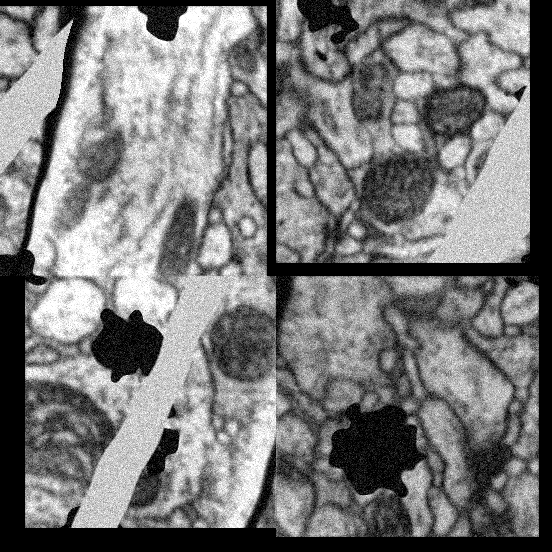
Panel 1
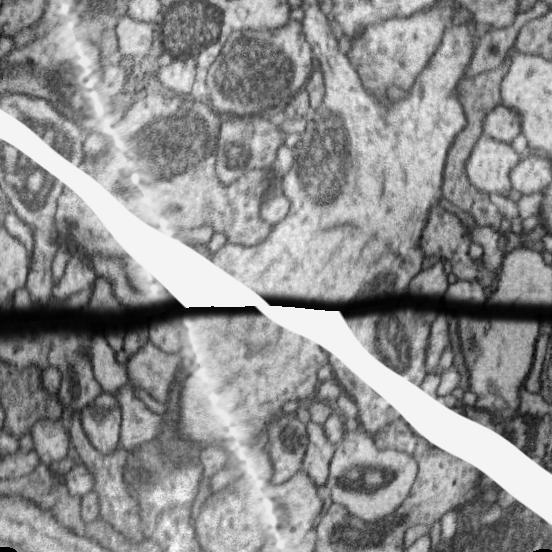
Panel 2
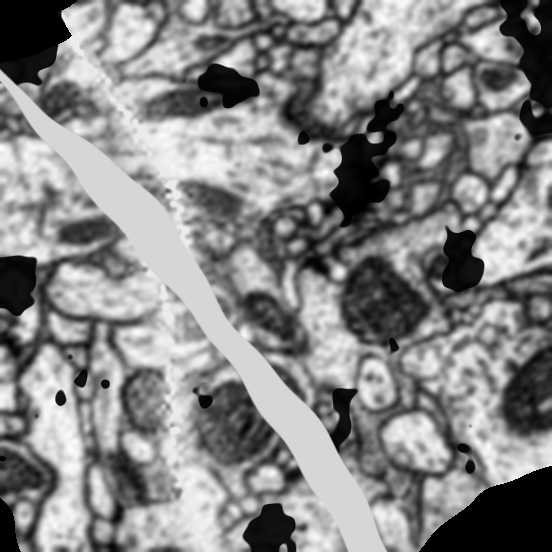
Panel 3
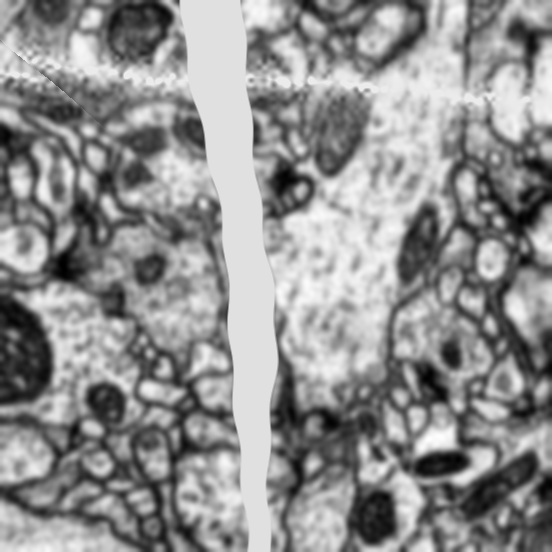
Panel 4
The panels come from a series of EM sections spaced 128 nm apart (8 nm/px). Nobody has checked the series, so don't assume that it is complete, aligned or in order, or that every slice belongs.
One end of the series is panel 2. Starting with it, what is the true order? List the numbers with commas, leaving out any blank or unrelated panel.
2, 4, 1, 3

